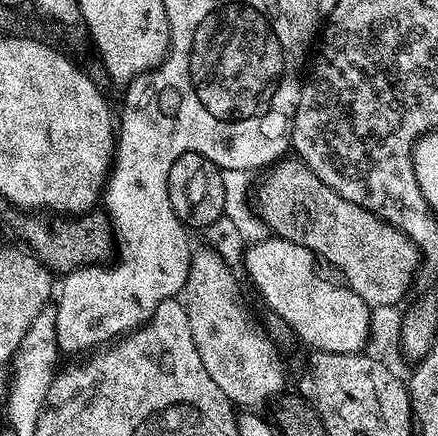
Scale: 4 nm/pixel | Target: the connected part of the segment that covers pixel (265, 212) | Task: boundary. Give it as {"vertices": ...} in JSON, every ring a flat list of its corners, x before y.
{"vertices":[[298,157,280,159,264,175,267,176,259,187,257,214,272,236,301,245,311,250,323,263,325,261,329,266,336,267,343,274,342,282,372,309,391,307,406,293,407,286,415,275,415,266,421,263,421,256,415,244,398,226,380,219,372,211,366,211,339,196]]}

